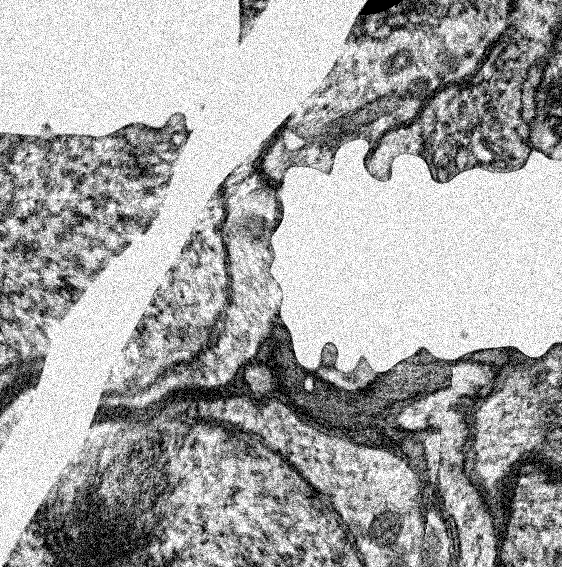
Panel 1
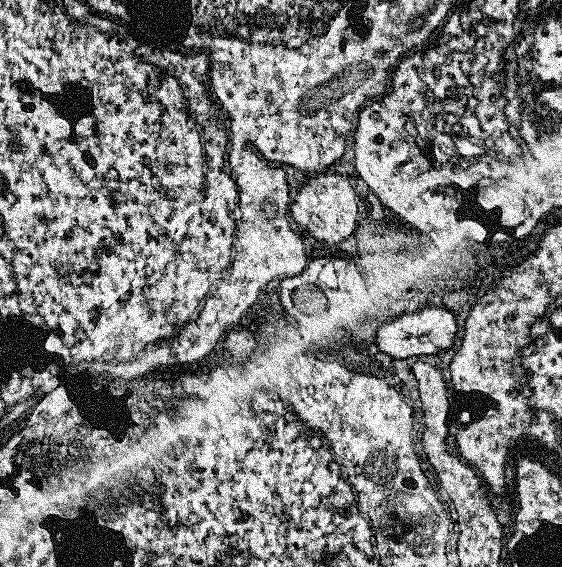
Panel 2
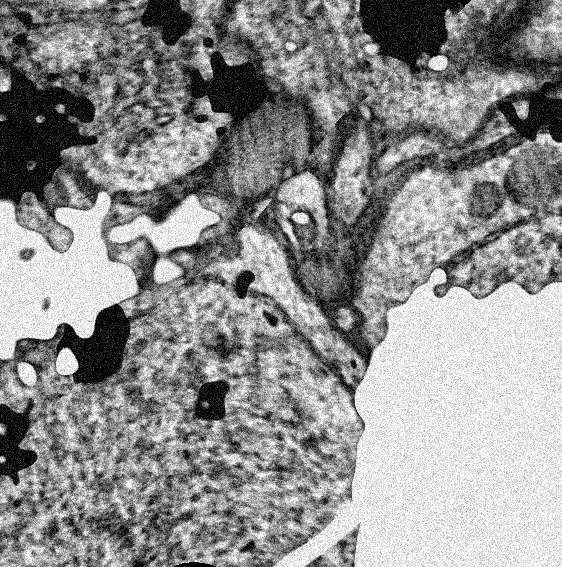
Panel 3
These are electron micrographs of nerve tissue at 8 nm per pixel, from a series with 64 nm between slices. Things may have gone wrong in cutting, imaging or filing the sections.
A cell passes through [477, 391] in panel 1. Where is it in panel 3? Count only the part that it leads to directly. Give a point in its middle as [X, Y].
[353, 188]

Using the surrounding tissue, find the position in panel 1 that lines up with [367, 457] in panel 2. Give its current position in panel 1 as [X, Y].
[373, 521]

